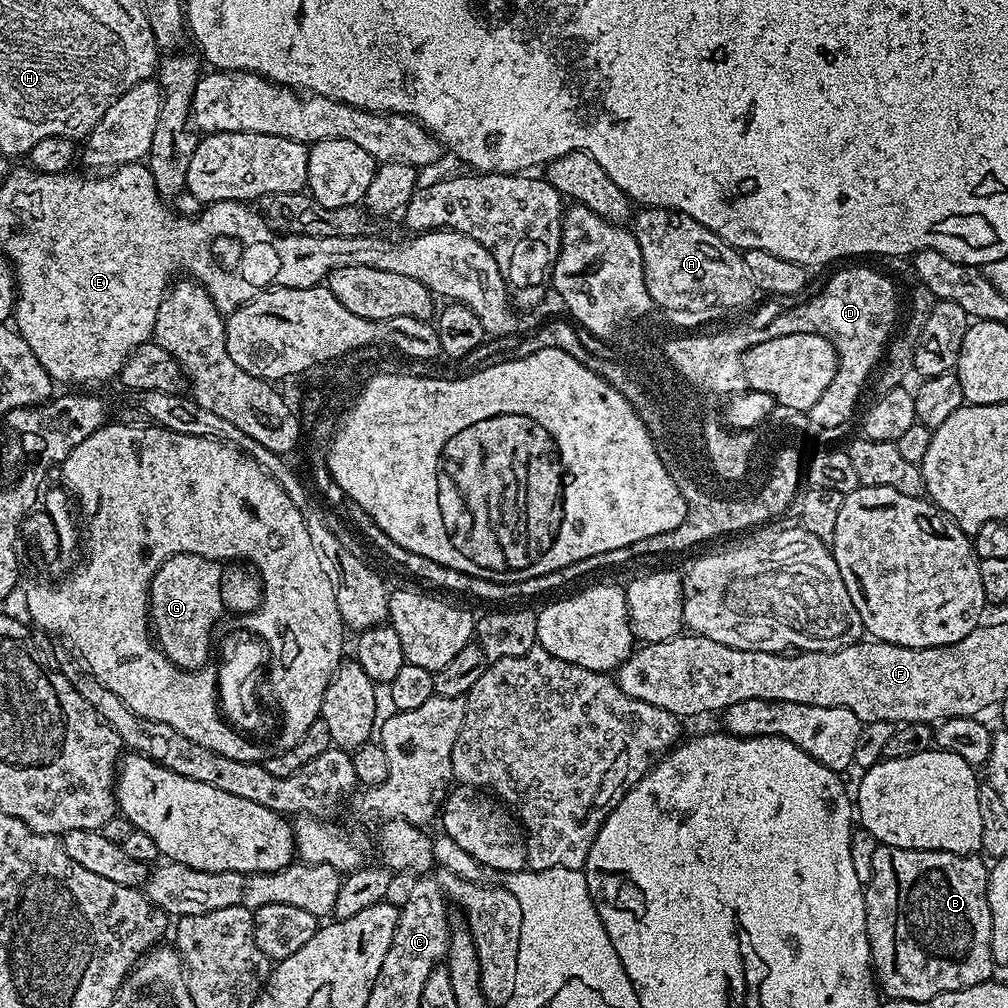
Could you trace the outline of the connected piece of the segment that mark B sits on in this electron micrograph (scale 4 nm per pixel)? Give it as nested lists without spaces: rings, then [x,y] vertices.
[[[880,844],[874,850],[873,876],[864,889],[864,904],[874,976],[885,997],[926,1002],[938,994],[961,992],[993,979],[988,901],[990,868],[980,858],[976,854],[959,856],[934,850],[892,848],[889,844]]]

